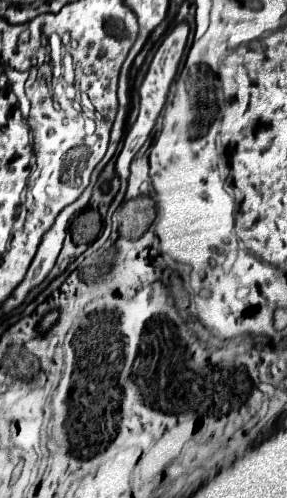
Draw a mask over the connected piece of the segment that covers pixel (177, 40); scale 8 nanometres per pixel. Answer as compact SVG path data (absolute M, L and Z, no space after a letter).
M179 22L175 28L171 28L171 30L167 32L167 36L163 38L163 42L161 42L159 50L155 52L155 58L153 58L153 62L151 62L151 66L149 66L149 70L147 70L147 76L145 76L145 80L143 80L141 84L141 90L139 90L139 92L141 92L139 118L137 118L135 124L127 130L125 142L123 142L123 150L121 150L121 154L119 154L119 158L117 158L117 164L115 164L115 172L117 172L119 180L121 180L121 190L119 190L119 194L115 196L113 206L121 204L121 200L123 200L123 196L125 196L125 190L127 190L129 164L131 164L133 156L141 150L141 146L147 142L147 138L149 138L149 134L151 134L151 130L153 130L153 126L155 126L155 122L157 122L157 116L159 116L159 112L161 112L163 106L165 106L165 100L167 100L171 82L173 82L173 78L175 78L175 74L177 74L177 68L179 68L179 62L181 62L181 58L183 58L183 50L185 50L185 44L187 44L187 36L189 36L189 26L187 26L187 22Z

